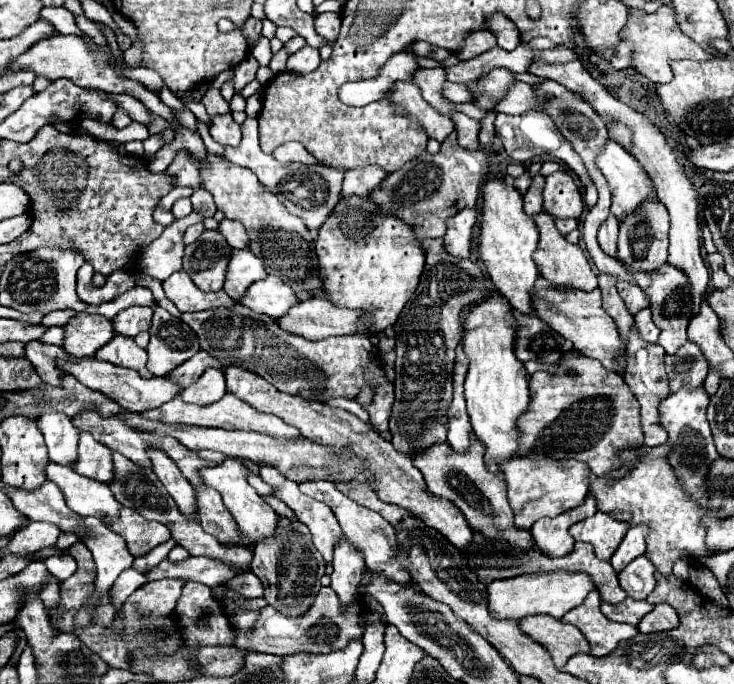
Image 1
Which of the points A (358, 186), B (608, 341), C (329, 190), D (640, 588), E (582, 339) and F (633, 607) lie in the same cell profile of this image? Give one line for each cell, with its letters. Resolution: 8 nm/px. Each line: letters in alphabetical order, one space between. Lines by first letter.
A
B E
C
D
F

